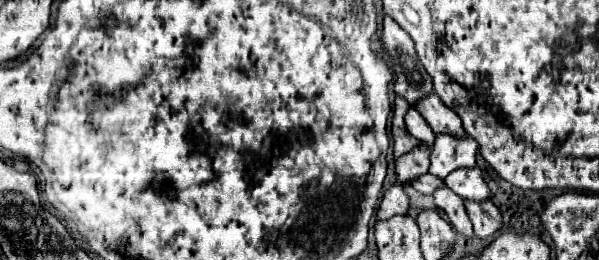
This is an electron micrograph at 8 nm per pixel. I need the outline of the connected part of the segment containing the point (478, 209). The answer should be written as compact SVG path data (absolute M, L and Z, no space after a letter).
M484 200L484 202L464 202L464 204L472 220L476 238L490 238L502 228L502 214L492 202Z

